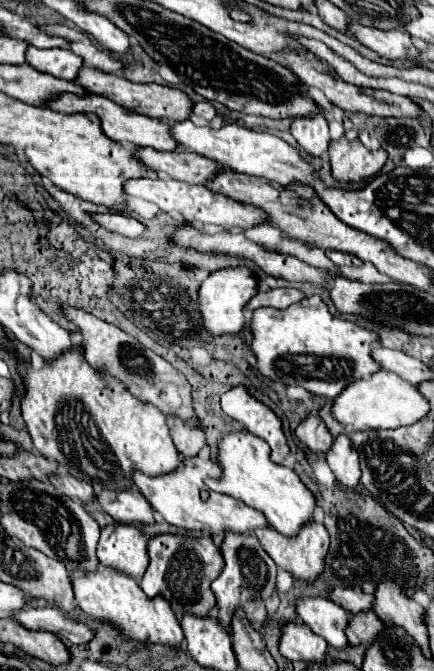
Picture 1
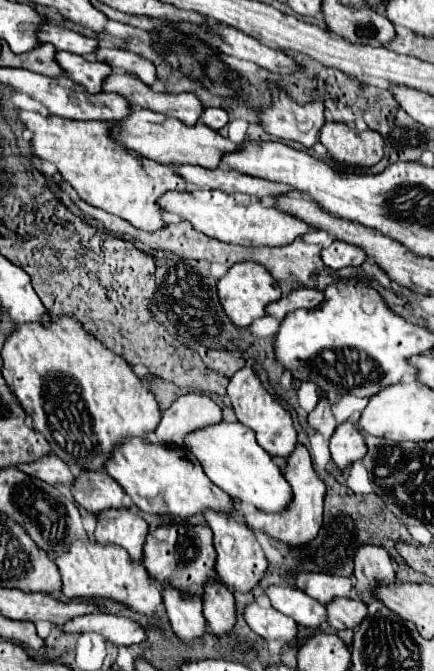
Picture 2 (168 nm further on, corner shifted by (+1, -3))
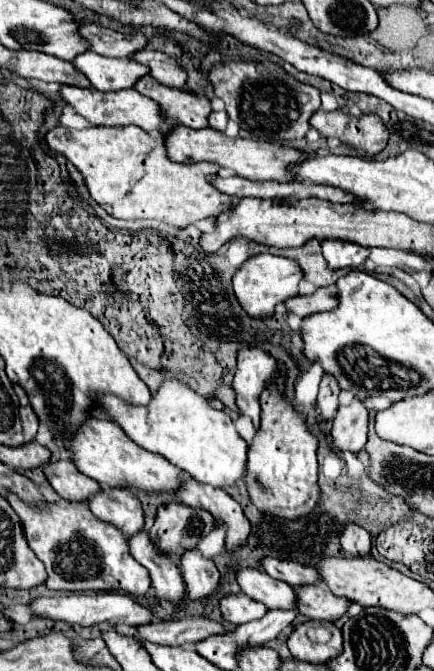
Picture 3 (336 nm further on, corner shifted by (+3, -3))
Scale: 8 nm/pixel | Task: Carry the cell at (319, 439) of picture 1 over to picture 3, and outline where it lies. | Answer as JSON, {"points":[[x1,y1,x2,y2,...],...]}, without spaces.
{"points":[[324,374,322,382,320,382,320,392,318,392,318,410,320,410,320,418,324,422,330,422,336,416,338,394,340,394,340,388,338,388,336,380,332,380,332,376]]}

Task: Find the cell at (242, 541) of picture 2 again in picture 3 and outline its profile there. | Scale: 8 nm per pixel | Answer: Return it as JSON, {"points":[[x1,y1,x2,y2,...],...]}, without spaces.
{"points":[[188,480,188,488,180,492,180,500,190,508,200,508,212,514,216,524,226,526,226,550,234,552,248,542,250,522,242,512,242,506,220,488]]}

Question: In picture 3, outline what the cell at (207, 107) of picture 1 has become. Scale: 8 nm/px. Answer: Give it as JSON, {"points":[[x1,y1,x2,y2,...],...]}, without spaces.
{"points":[[212,112,210,118,208,118,208,122,210,122,210,126,212,126,214,130,224,132,224,130,226,130,226,122,228,122,228,114,226,114,226,112]]}

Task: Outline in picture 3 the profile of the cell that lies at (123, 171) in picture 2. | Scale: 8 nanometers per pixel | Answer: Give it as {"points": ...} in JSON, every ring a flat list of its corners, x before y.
{"points":[[58,126,46,134,46,144,52,152,62,154,84,176,90,196,118,220,158,220,176,228,184,228,196,220,218,216,224,208,232,208,238,198,218,192,210,186,210,176,218,172,214,164,174,164,166,156,164,140,160,134,148,134,136,126,92,126,84,130,68,130]]}

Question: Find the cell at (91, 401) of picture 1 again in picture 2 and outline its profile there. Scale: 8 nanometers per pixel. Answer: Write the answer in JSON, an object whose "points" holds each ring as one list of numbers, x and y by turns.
{"points":[[50,316,50,326,16,326,16,330,4,342,2,362,12,374,12,390,30,416,34,430,38,430,48,444,52,444,52,452,70,466,74,476,78,476,82,470,102,470,112,448,118,446,122,438,146,438,146,432,156,430,160,424,162,414,152,390,144,386,122,356,102,346,102,342,86,332,84,326,72,316]]}

